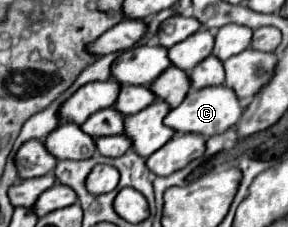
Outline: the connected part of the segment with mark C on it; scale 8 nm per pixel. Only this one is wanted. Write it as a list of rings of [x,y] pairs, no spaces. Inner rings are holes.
[[[209,86],[205,90],[191,88],[189,94],[185,96],[185,100],[177,108],[169,110],[169,114],[165,116],[165,126],[173,128],[179,134],[193,132],[193,134],[203,134],[203,136],[215,136],[215,134],[221,134],[227,128],[235,126],[241,118],[241,112],[243,112],[243,108],[239,106],[237,96],[233,94],[233,90],[229,90],[225,86]]]

